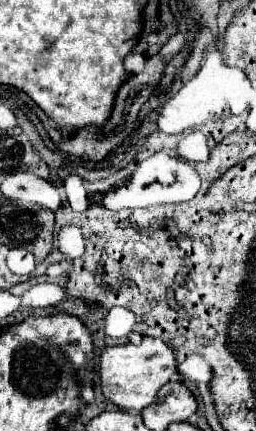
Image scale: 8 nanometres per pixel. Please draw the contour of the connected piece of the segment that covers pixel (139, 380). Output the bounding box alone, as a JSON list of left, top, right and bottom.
[100,337,176,413]

